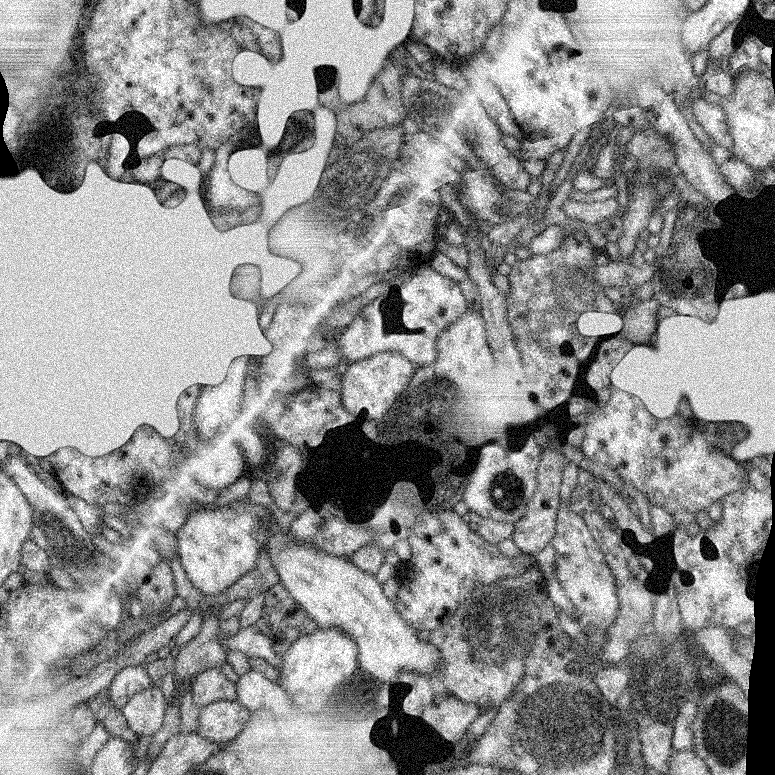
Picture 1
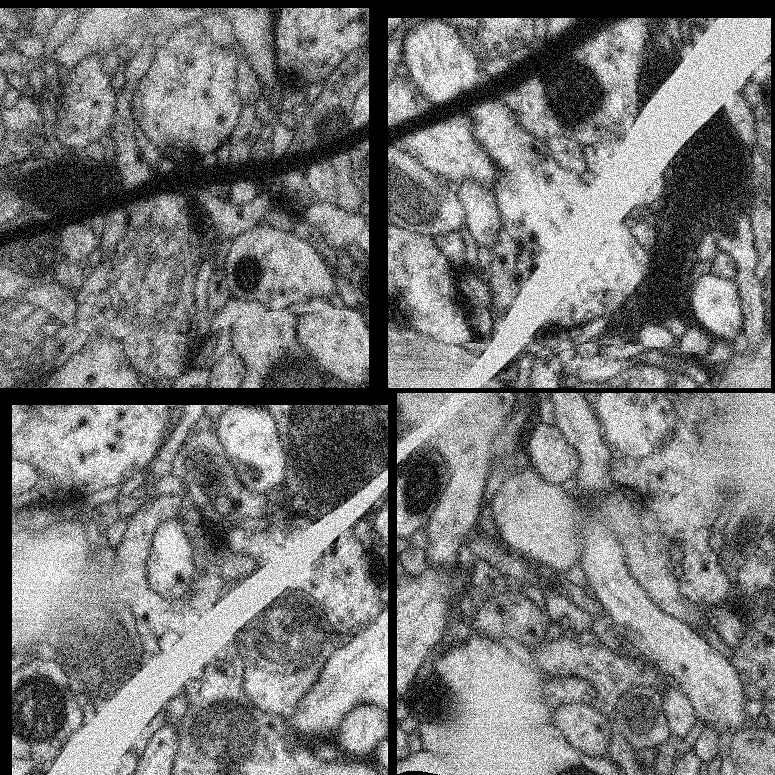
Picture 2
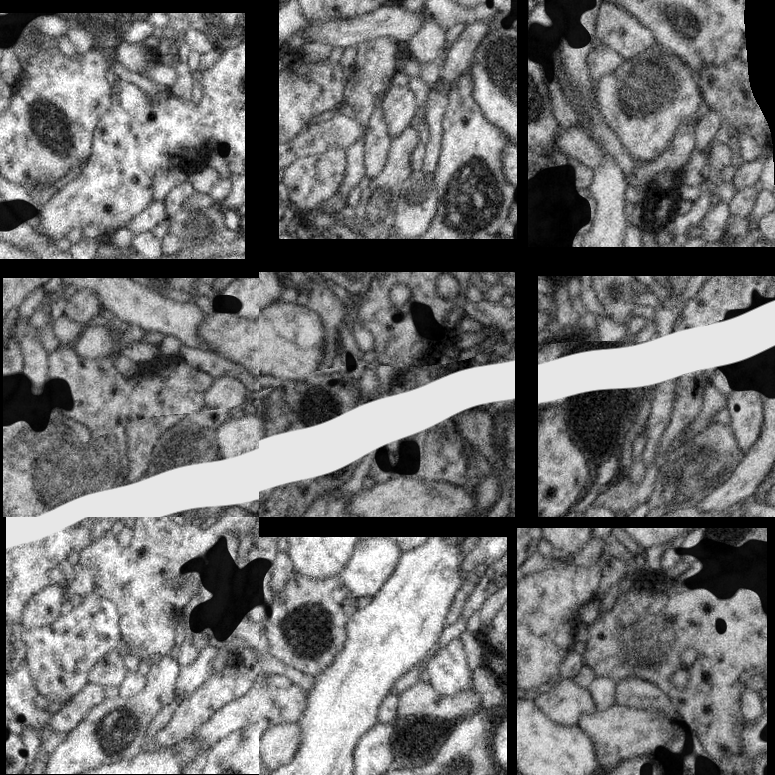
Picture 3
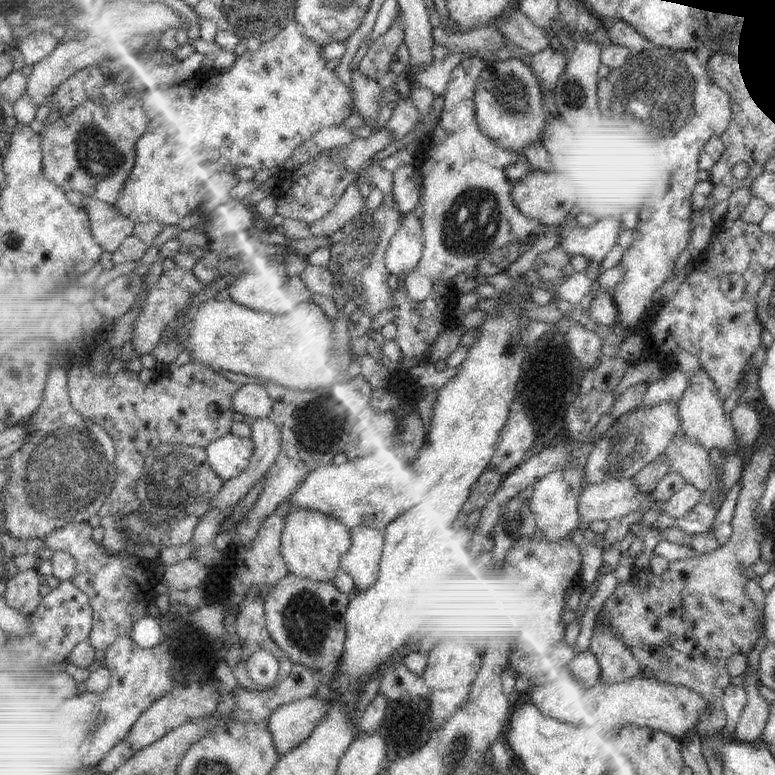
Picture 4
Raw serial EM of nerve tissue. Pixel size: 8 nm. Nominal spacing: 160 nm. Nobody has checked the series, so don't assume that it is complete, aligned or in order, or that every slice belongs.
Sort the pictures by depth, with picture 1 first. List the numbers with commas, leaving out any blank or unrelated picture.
1, 2, 3, 4

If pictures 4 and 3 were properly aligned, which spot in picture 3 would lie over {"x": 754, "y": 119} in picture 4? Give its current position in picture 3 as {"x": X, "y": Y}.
{"x": 750, "y": 104}

